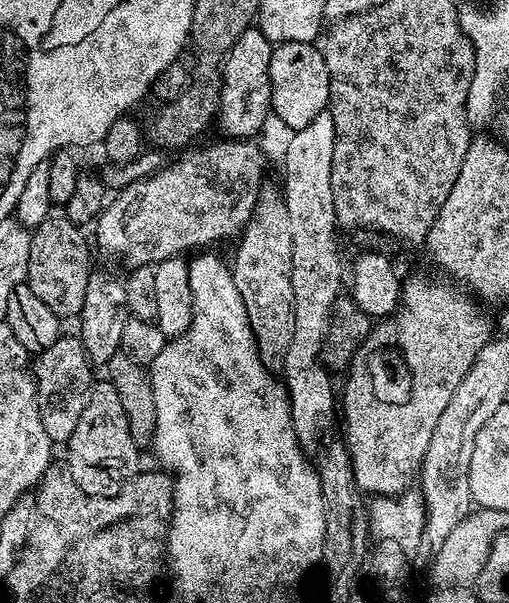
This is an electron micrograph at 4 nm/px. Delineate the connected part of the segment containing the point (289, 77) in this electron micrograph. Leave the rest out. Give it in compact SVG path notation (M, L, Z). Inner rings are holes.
M281 42L273 49L270 56L270 84L272 85L272 109L271 113L280 117L284 126L289 126L289 131L295 132L306 128L314 116L318 116L323 110L328 109L328 97L330 96L330 76L326 72L326 60L324 51L319 45L311 42Z

